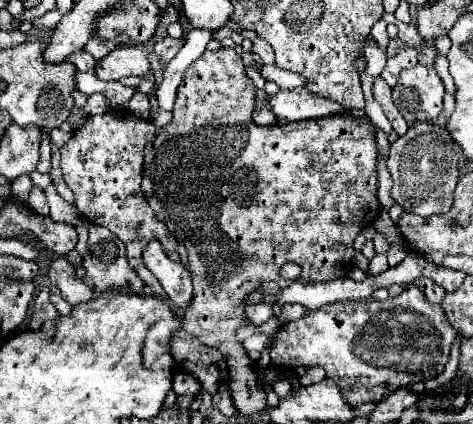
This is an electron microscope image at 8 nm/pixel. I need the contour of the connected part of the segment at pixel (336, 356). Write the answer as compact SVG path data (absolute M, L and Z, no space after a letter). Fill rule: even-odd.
M407 285L405 291L399 297L389 297L387 301L371 301L371 303L333 303L327 307L321 307L317 311L311 311L309 315L291 321L283 325L275 335L275 365L287 365L291 363L291 369L295 367L323 367L327 371L327 377L333 379L339 387L345 391L345 399L353 403L353 407L363 403L379 403L381 399L387 399L393 391L399 387L405 387L409 383L427 381L443 371L451 343L455 341L457 331L449 327L449 321L445 319L445 311L441 311L441 305L431 305L425 297L425 293L415 285Z

